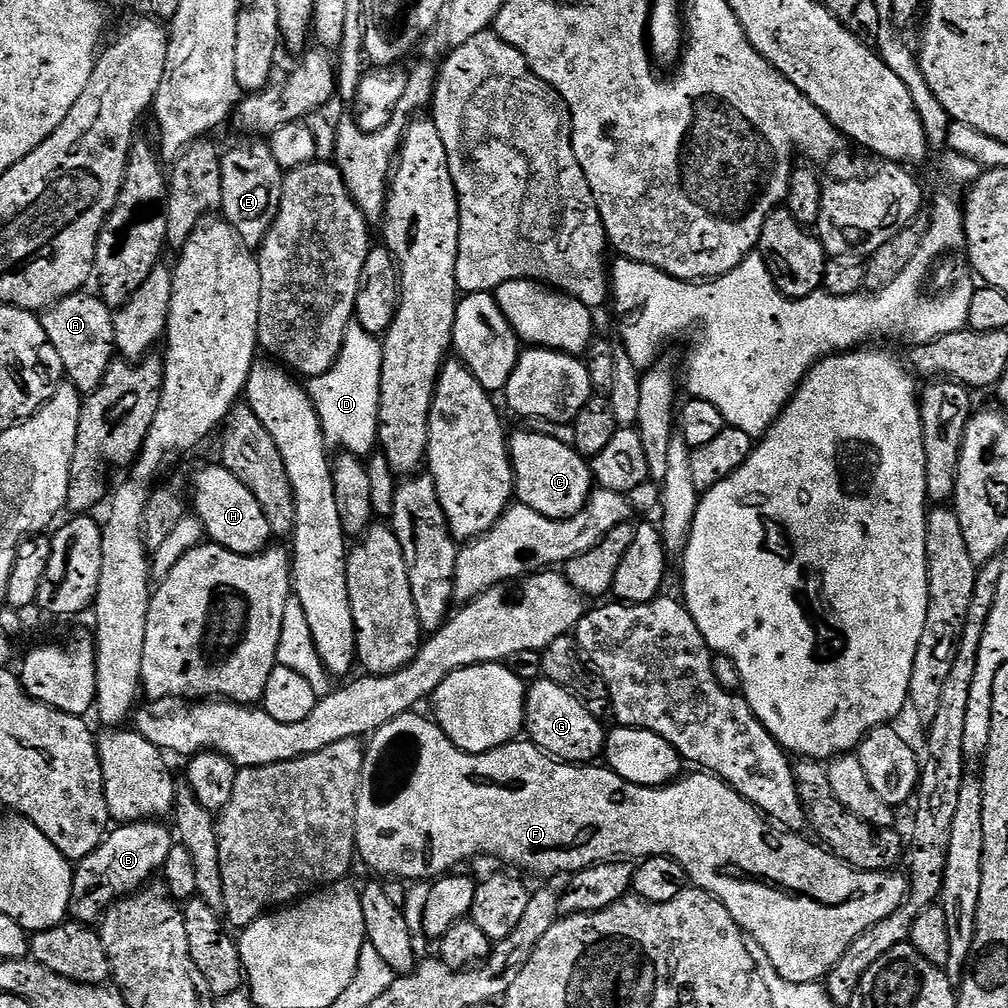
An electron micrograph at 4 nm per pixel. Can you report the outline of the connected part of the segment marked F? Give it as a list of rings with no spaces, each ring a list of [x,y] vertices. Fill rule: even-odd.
[[[409,714],[394,718],[386,726],[371,733],[370,739],[366,744],[364,754],[364,765],[362,766],[362,778],[360,779],[360,789],[356,795],[356,850],[359,859],[364,859],[364,864],[368,868],[373,868],[380,878],[395,878],[401,882],[432,882],[442,876],[447,876],[459,864],[466,865],[472,862],[478,855],[492,855],[500,860],[501,865],[508,866],[513,864],[521,873],[537,872],[540,876],[552,876],[555,872],[568,872],[575,874],[582,869],[588,868],[592,864],[603,864],[605,860],[619,860],[621,858],[647,858],[649,856],[670,856],[678,861],[684,868],[685,877],[695,887],[701,888],[704,892],[709,892],[714,898],[718,898],[730,910],[730,918],[744,933],[751,943],[762,946],[766,950],[766,958],[778,970],[786,982],[798,982],[799,984],[815,984],[823,981],[828,972],[836,965],[838,958],[846,954],[846,950],[855,942],[858,937],[870,926],[882,922],[904,901],[908,895],[907,875],[899,871],[891,872],[857,872],[844,860],[840,860],[827,848],[819,843],[804,844],[804,840],[792,830],[777,830],[761,812],[746,798],[742,798],[724,780],[711,774],[696,774],[700,776],[681,775],[672,781],[658,788],[643,788],[637,784],[627,784],[617,772],[613,772],[607,766],[581,766],[578,764],[563,763],[543,752],[531,742],[513,742],[503,744],[500,748],[495,748],[482,754],[470,754],[460,748],[455,748],[450,742],[450,738],[435,719],[424,716]]]

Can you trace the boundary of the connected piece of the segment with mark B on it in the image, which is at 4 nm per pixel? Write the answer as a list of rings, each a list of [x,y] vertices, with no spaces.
[[[140,820],[137,824],[122,824],[113,827],[101,844],[85,860],[79,861],[72,873],[72,897],[68,903],[73,921],[92,926],[104,919],[104,913],[119,900],[127,900],[139,892],[152,876],[161,871],[170,858],[174,832],[164,822]]]

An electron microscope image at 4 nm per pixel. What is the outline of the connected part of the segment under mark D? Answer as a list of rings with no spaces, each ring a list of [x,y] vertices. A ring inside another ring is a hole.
[[[358,328],[345,332],[340,353],[326,374],[311,377],[306,391],[320,419],[325,445],[341,453],[359,458],[373,455],[378,444],[378,406],[380,405],[380,379],[384,345],[373,333]]]

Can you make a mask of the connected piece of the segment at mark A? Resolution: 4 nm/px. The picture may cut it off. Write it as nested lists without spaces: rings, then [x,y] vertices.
[[[83,291],[75,292],[53,304],[42,316],[46,338],[54,350],[58,350],[58,358],[62,358],[67,383],[73,384],[81,394],[93,392],[102,386],[102,378],[106,378],[106,370],[117,355],[113,309],[99,295],[84,295]]]

